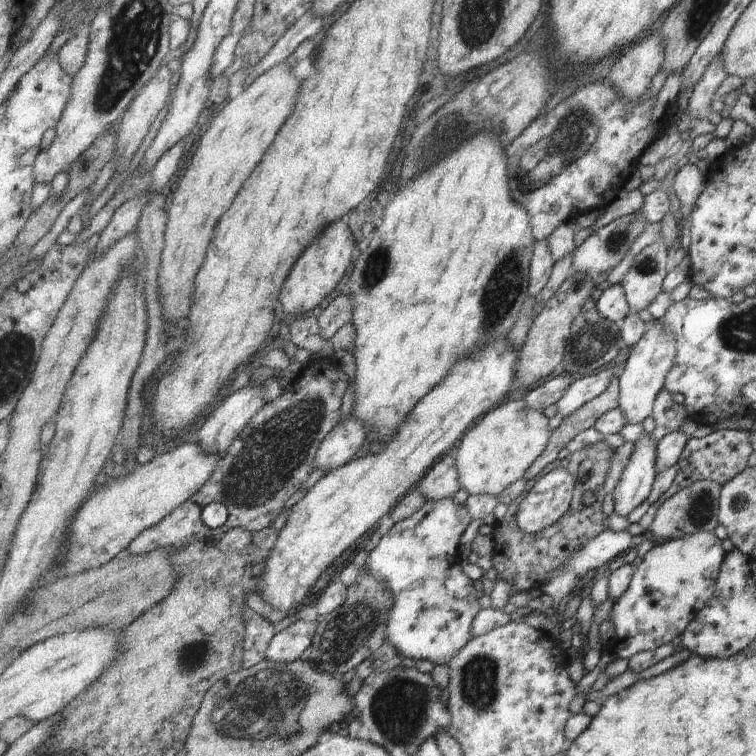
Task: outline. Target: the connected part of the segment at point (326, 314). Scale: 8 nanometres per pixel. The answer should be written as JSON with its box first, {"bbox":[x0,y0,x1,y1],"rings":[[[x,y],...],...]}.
{"bbox":[318,291,353,340],"rings":[[[346,291],[333,299],[318,318],[320,322],[321,336],[325,340],[331,340],[341,328],[352,323],[353,300]]]}

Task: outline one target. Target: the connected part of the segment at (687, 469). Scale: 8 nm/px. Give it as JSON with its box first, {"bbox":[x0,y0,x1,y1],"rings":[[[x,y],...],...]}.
{"bbox":[640,429,752,533],"rings":[[[721,429],[710,432],[707,436],[700,439],[690,438],[686,440],[685,446],[683,446],[683,452],[681,452],[679,460],[676,462],[679,470],[675,477],[674,485],[649,508],[647,514],[640,520],[640,525],[643,526],[643,528],[648,528],[650,533],[659,508],[678,490],[689,486],[692,482],[708,480],[722,484],[727,482],[729,478],[733,478],[737,472],[743,470],[746,466],[747,456],[749,456],[752,451],[751,445],[749,444],[750,433],[751,430],[738,431]]]}

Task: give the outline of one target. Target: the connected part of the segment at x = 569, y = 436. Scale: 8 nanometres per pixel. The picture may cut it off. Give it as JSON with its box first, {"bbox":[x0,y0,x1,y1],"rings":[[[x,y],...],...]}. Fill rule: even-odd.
{"bbox":[535,378,620,470],"rings":[[[614,378],[611,386],[597,398],[584,404],[575,414],[567,417],[554,431],[550,438],[550,445],[545,450],[543,458],[535,464],[537,470],[543,470],[547,464],[557,460],[557,454],[566,448],[567,444],[581,432],[594,426],[600,416],[607,409],[615,409],[620,405],[620,378]],[[547,456],[547,458],[545,458]]]}

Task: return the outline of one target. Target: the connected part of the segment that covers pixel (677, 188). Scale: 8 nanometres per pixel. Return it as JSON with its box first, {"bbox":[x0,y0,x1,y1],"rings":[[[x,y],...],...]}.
{"bbox":[672,165,703,218],"rings":[[[683,165],[675,173],[672,190],[677,200],[679,200],[681,218],[689,218],[697,194],[701,192],[703,181],[703,176],[701,176],[701,172],[697,170],[695,165]]]}

